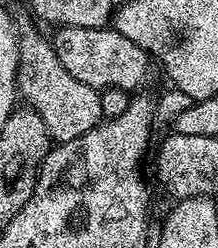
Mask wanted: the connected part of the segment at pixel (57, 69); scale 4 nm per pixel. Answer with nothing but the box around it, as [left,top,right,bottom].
[16,29,101,144]

